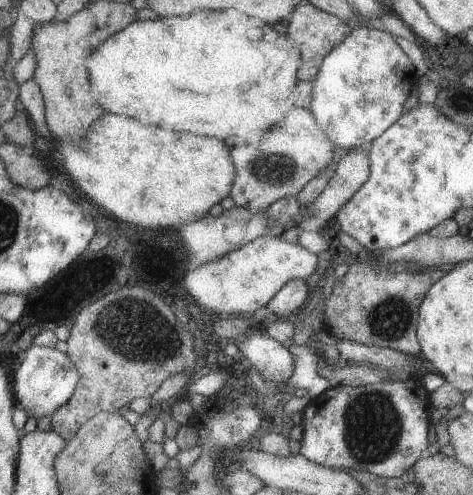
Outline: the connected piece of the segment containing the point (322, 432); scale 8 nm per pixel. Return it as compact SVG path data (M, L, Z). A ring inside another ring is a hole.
M419 378L381 381L350 387L330 386L301 410L302 438L299 455L322 467L368 472L386 479L400 477L427 448L430 397Z

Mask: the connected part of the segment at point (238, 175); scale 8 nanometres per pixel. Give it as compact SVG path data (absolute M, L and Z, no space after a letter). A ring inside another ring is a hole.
M293 106L282 120L263 136L249 134L247 138L225 138L235 176L228 196L235 206L251 212L264 211L281 197L293 197L319 173L327 168L337 148L318 128L309 109Z

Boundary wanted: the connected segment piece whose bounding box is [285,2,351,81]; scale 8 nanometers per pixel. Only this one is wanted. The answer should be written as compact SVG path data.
M301 2L295 5L290 12L286 25L286 35L298 46L301 64L296 72L296 80L312 81L319 70L323 58L330 53L330 50L337 46L349 34L350 28L336 16L315 8L309 2Z

